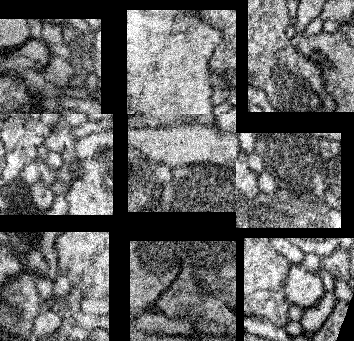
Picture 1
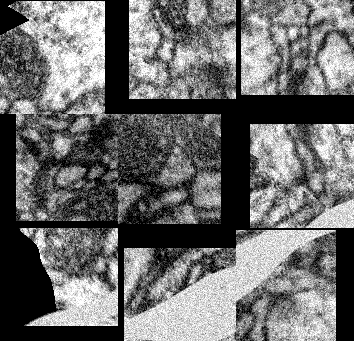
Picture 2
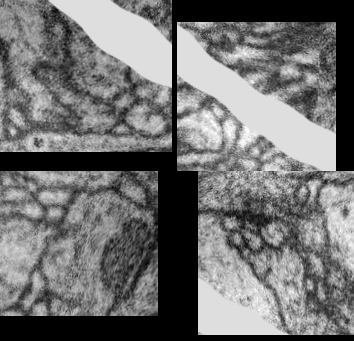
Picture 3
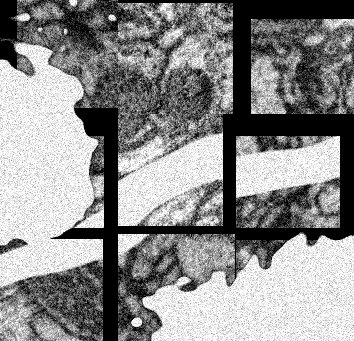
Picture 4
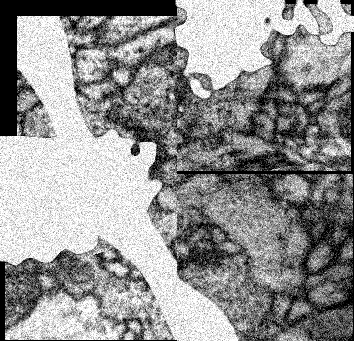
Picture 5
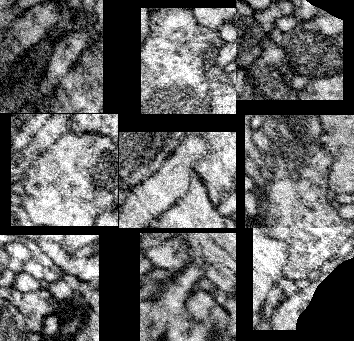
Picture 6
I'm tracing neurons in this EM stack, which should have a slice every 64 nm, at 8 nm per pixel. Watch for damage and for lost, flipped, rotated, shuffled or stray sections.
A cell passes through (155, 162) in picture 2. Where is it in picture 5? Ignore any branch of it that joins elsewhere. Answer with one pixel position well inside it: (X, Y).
(156, 131)

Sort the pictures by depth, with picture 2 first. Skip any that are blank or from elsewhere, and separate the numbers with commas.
2, 4, 1, 6, 5, 3

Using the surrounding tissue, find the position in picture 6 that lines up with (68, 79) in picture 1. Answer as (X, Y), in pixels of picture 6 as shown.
(196, 308)

